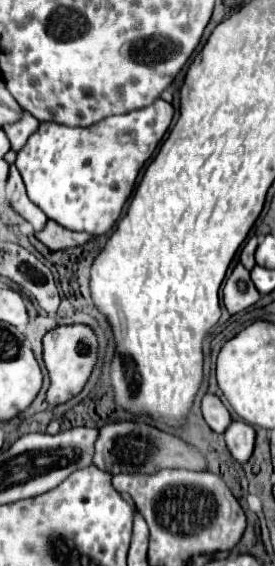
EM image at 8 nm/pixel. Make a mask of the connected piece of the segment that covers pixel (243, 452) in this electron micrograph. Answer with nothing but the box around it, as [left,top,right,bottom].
[224,420,256,464]

